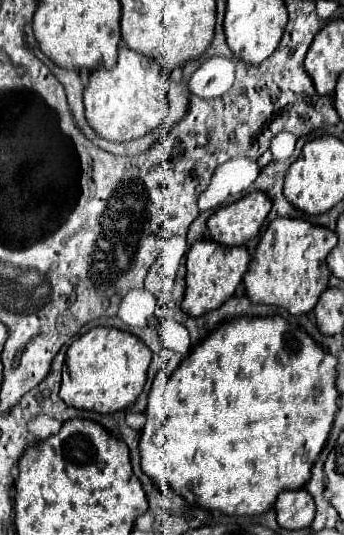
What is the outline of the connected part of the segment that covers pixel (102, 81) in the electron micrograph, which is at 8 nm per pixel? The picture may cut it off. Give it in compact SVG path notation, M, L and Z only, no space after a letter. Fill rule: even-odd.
M123 44L119 48L119 60L115 66L91 72L89 84L87 84L85 94L83 94L83 104L85 104L87 122L91 124L91 128L99 136L113 140L113 142L125 142L125 140L141 138L141 136L153 132L169 112L167 110L167 80L163 78L161 66L155 60L151 60L145 54L131 50L127 44Z

